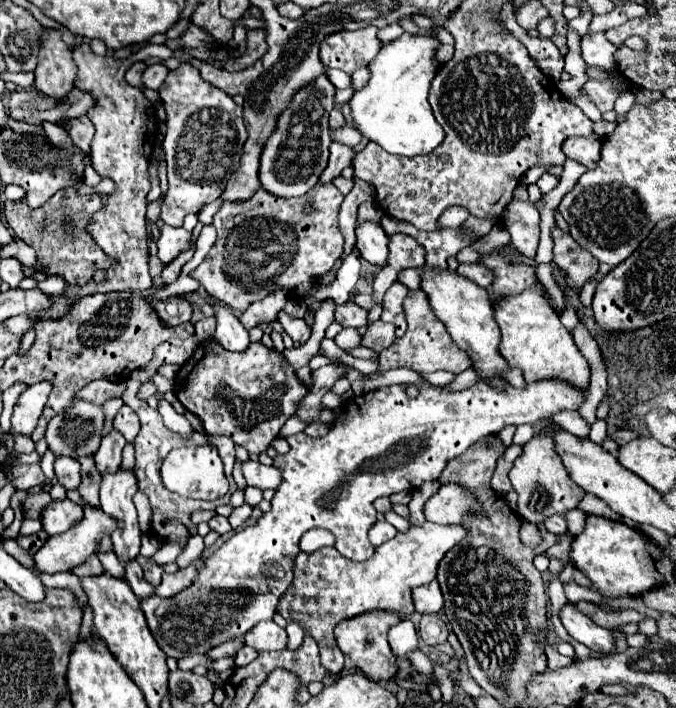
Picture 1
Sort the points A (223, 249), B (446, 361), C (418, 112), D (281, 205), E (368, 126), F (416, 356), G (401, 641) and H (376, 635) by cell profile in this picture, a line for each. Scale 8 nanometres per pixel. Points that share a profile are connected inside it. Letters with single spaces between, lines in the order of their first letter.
A D
B F
C E
G
H

